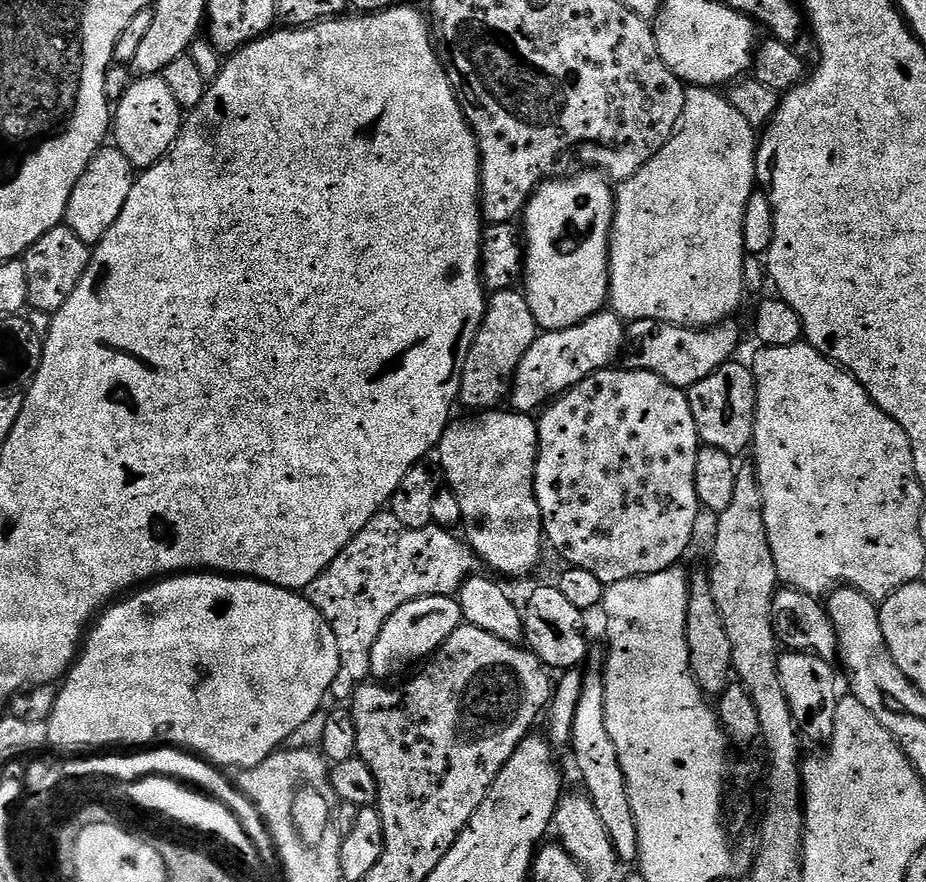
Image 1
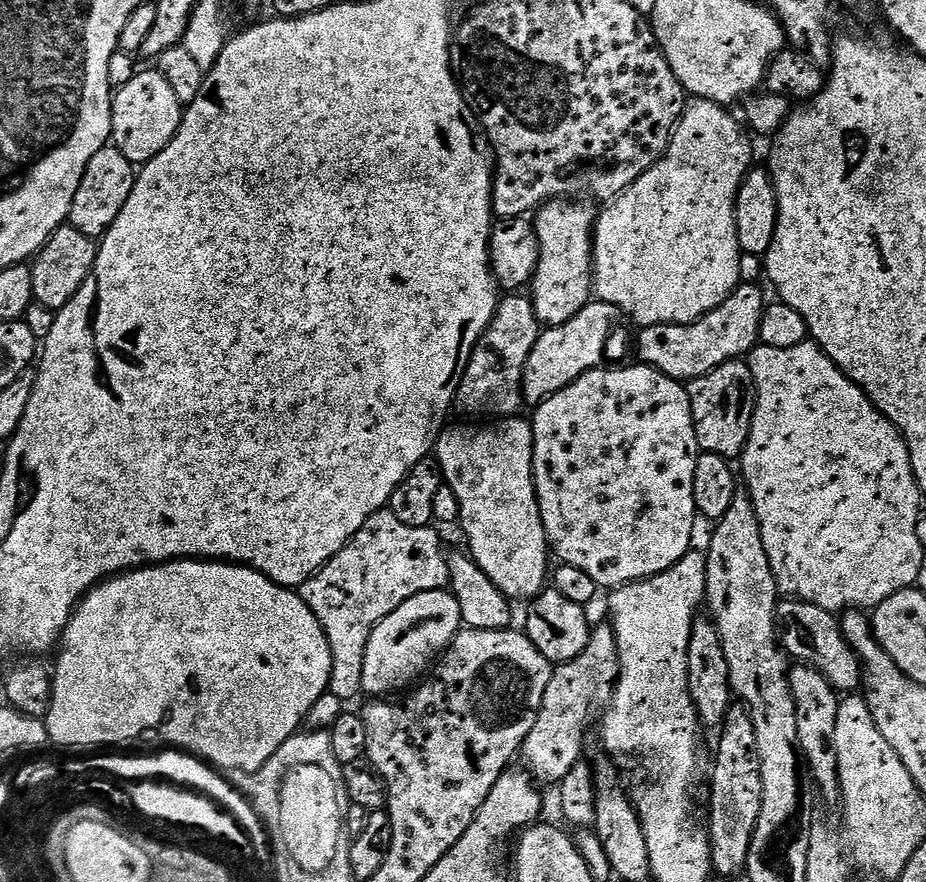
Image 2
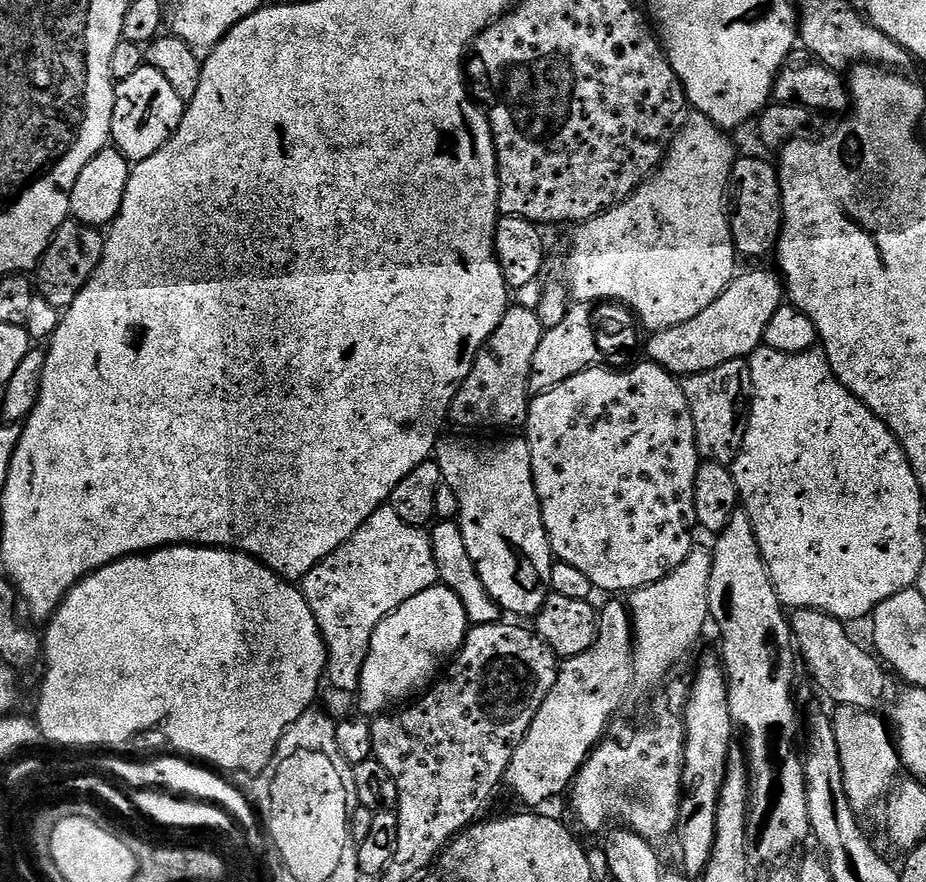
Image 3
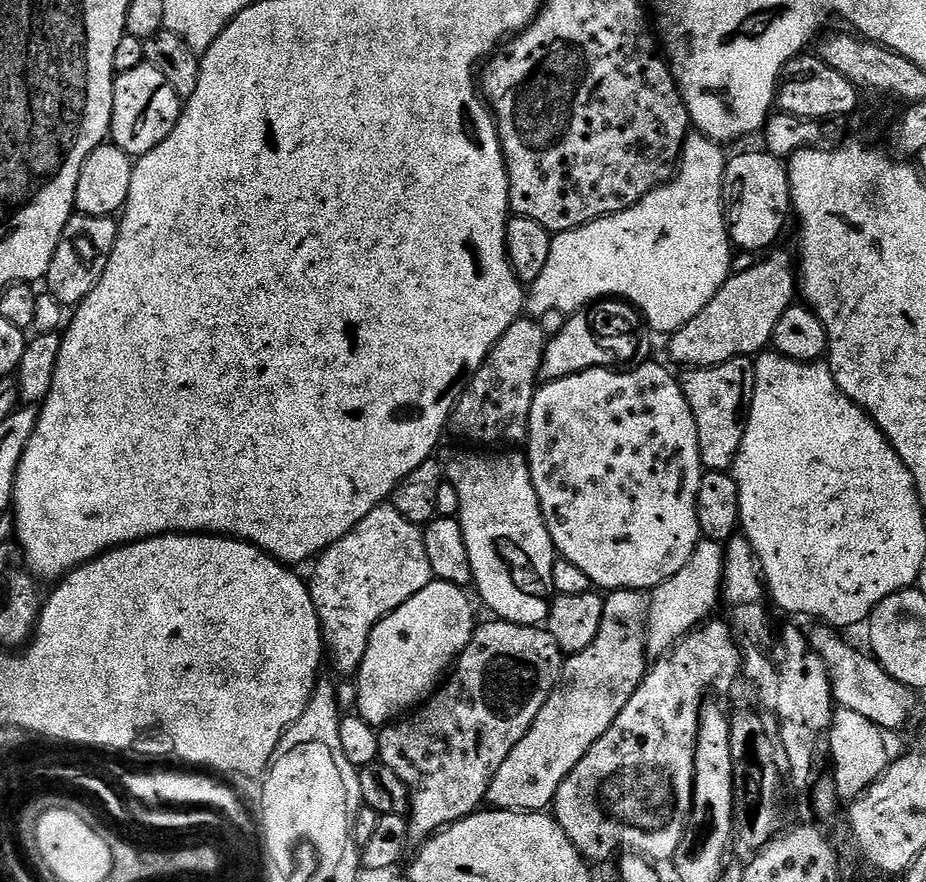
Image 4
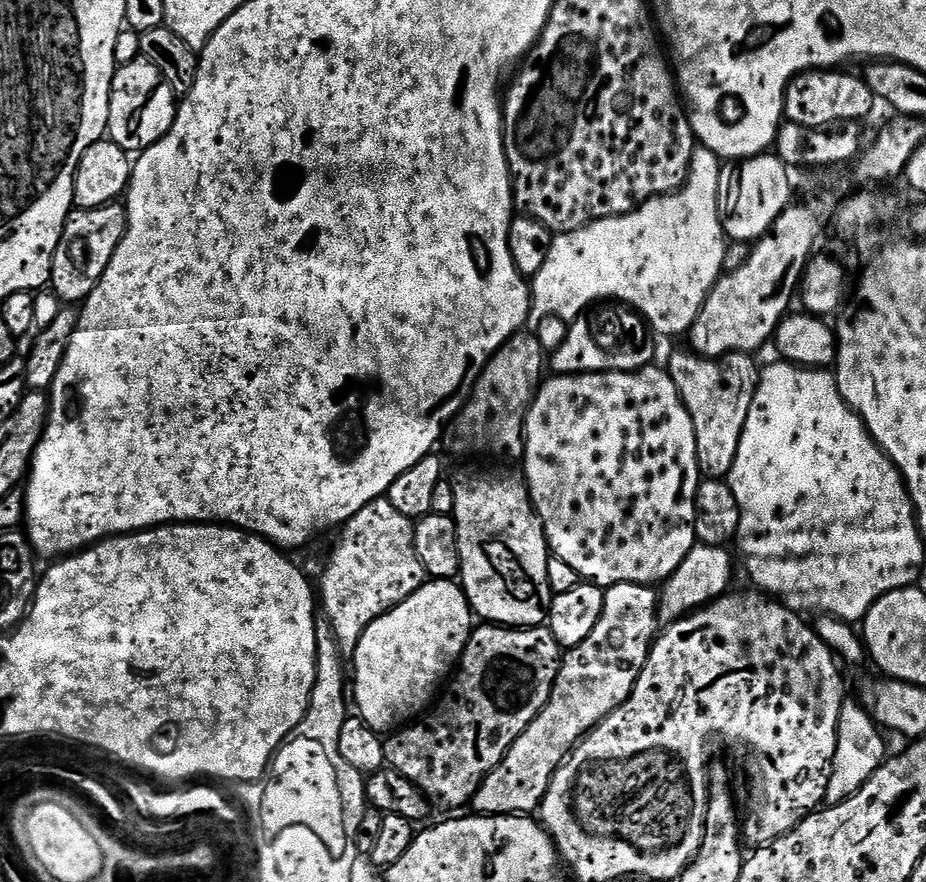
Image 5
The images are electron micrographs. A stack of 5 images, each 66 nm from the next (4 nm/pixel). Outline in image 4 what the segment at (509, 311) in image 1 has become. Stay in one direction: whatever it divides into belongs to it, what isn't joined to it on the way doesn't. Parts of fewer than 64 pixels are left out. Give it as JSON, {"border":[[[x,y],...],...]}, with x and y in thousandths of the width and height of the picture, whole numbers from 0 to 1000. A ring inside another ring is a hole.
{"border":[[[575,361],[556,363],[536,385],[518,418],[511,424],[486,473],[487,489],[511,499],[514,506],[562,506],[569,500],[572,465],[583,431],[590,382]]]}

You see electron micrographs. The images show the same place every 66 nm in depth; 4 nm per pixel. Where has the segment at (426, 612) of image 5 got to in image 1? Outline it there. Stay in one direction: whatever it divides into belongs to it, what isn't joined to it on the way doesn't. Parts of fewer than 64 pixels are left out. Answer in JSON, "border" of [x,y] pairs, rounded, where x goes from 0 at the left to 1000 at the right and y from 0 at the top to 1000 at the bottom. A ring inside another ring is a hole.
{"border":[[[467,676],[460,681],[448,680],[438,683],[434,692],[425,692],[421,696],[421,705],[413,710],[413,719],[408,719],[408,728],[404,728],[404,737],[400,741],[400,755],[402,756],[402,766],[407,772],[415,773],[419,766],[428,766],[435,757],[444,755],[448,748],[457,749],[458,744],[458,721],[467,729],[467,732],[474,732],[490,719],[490,714],[496,712],[501,697],[497,690],[496,679],[487,676]],[[458,689],[462,689],[462,695],[458,698]],[[458,744],[458,745],[457,745]]]}

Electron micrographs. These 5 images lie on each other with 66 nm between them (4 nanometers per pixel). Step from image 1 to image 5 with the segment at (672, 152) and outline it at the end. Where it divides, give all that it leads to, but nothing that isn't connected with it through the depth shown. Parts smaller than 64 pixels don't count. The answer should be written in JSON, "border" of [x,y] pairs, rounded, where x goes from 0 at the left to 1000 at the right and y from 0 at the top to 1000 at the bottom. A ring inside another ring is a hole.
{"border":[[[753,167],[745,184],[743,205],[730,218],[708,222],[674,245],[640,249],[632,259],[597,266],[590,298],[572,317],[573,357],[579,361],[602,358],[617,365],[632,351],[638,350],[643,340],[662,336],[665,342],[673,342],[690,354],[710,382],[734,381],[738,376],[740,380],[784,304],[782,289],[785,288],[787,278],[775,243],[779,189],[778,178],[765,168]]]}

